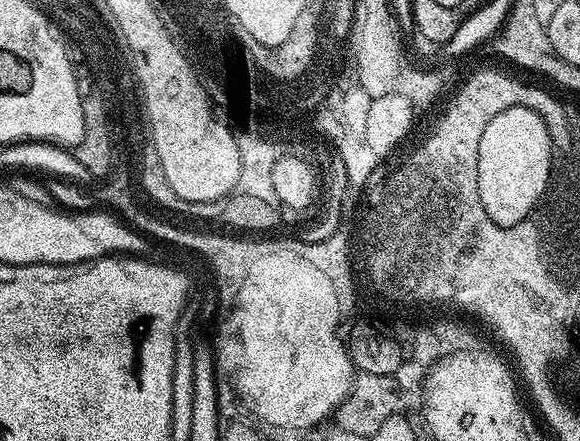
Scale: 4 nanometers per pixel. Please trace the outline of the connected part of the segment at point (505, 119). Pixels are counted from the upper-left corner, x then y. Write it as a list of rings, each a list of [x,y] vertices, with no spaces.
[[[508,107],[508,111],[500,111],[500,115],[496,115],[496,119],[492,119],[492,123],[488,123],[488,127],[484,127],[484,136],[480,138],[479,193],[480,201],[484,205],[484,210],[488,211],[488,218],[495,221],[497,225],[515,225],[516,223],[520,223],[520,219],[524,219],[531,211],[533,211],[534,206],[541,201],[542,195],[546,192],[546,187],[550,183],[552,176],[552,165],[550,169],[550,155],[552,155],[552,148],[549,133],[546,130],[541,117],[536,115],[536,112],[529,110],[528,107]]]

